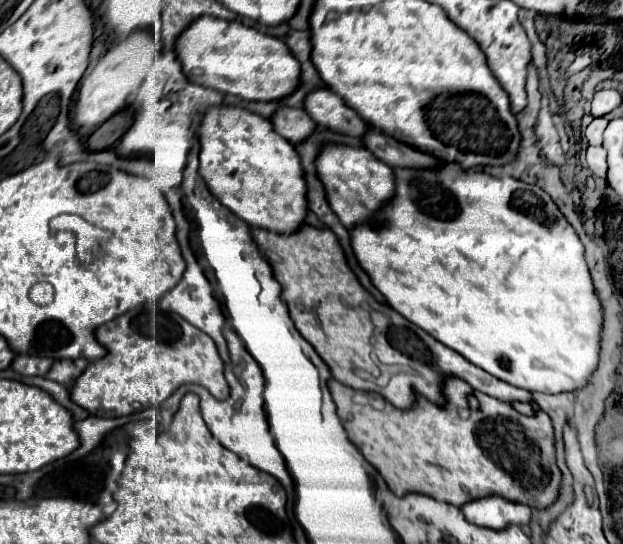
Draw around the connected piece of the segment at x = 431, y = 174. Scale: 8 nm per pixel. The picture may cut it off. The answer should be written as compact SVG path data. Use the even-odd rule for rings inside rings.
M445 164L441 170L395 170L397 174L397 188L391 202L379 212L377 222L381 226L357 226L351 230L351 244L355 256L363 270L367 270L373 278L375 288L385 296L389 306L393 306L401 316L405 316L415 326L427 330L433 338L443 342L449 348L455 348L463 358L471 364L487 370L495 378L509 382L519 388L527 388L531 392L545 392L545 394L561 394L561 392L575 392L583 390L591 374L599 366L599 350L601 350L601 330L603 330L603 304L597 296L597 290L591 280L591 272L585 260L585 248L575 232L573 226L565 220L563 212L545 194L539 186L523 184L511 176L493 178L481 172L467 172L461 166Z

